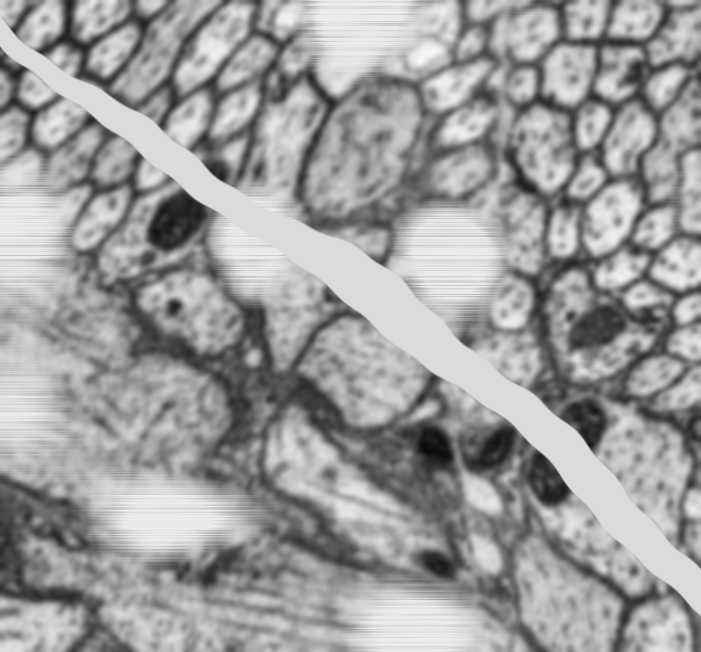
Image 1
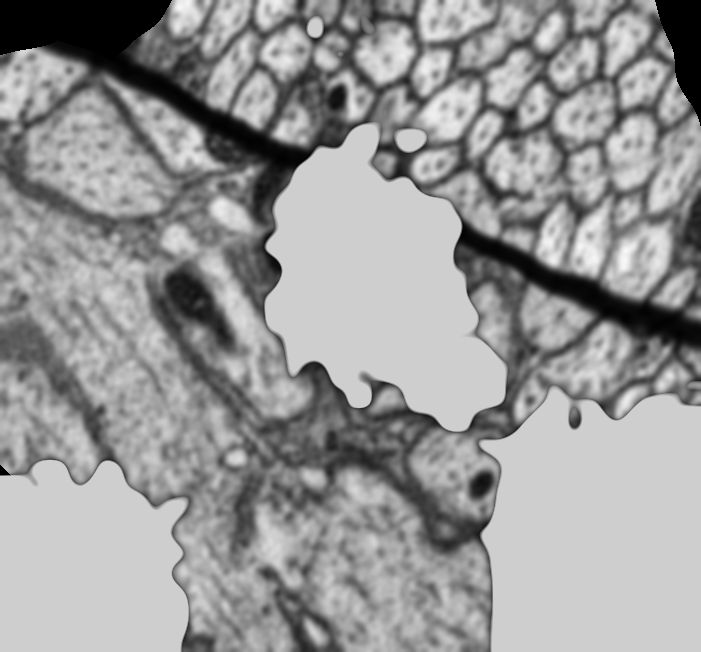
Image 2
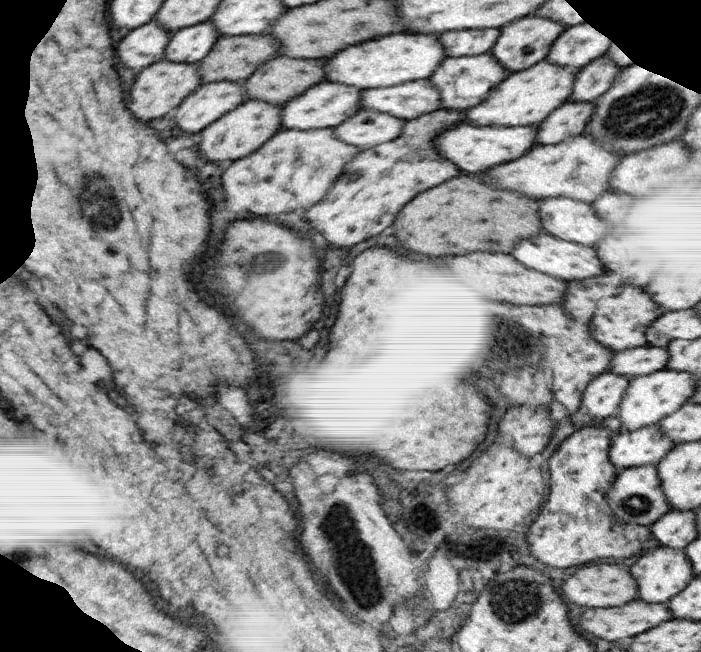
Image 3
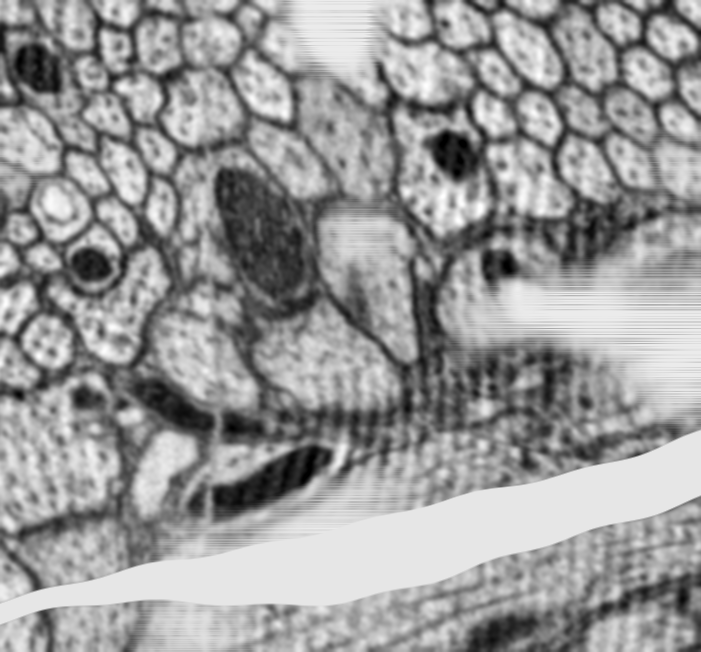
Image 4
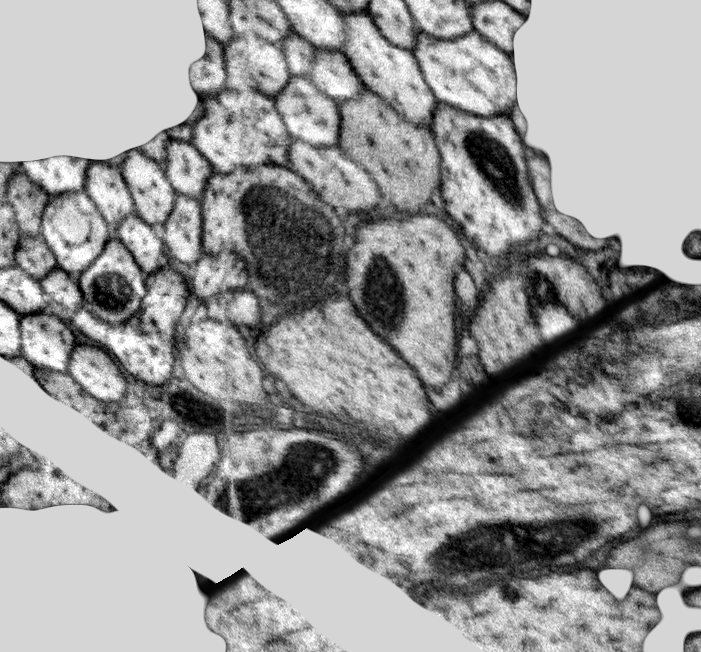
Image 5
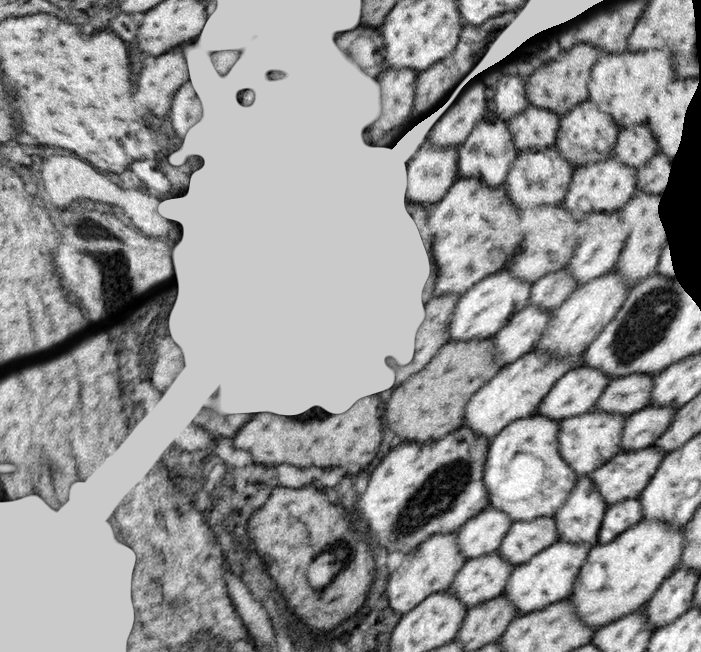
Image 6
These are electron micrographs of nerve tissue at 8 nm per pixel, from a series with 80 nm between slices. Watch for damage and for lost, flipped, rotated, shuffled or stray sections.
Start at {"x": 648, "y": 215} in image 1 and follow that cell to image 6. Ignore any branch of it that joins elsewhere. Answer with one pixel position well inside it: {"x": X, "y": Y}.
{"x": 392, "y": 96}

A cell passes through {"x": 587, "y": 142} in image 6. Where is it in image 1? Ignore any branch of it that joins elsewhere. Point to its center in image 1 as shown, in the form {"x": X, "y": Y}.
{"x": 636, "y": 16}

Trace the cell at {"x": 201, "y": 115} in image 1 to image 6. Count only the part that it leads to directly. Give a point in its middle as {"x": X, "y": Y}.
{"x": 482, "y": 580}

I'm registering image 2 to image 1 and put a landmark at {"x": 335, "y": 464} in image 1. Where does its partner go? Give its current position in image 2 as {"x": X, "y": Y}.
{"x": 274, "y": 353}

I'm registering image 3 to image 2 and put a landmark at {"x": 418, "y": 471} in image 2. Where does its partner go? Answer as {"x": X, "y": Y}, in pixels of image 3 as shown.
{"x": 278, "y": 324}

